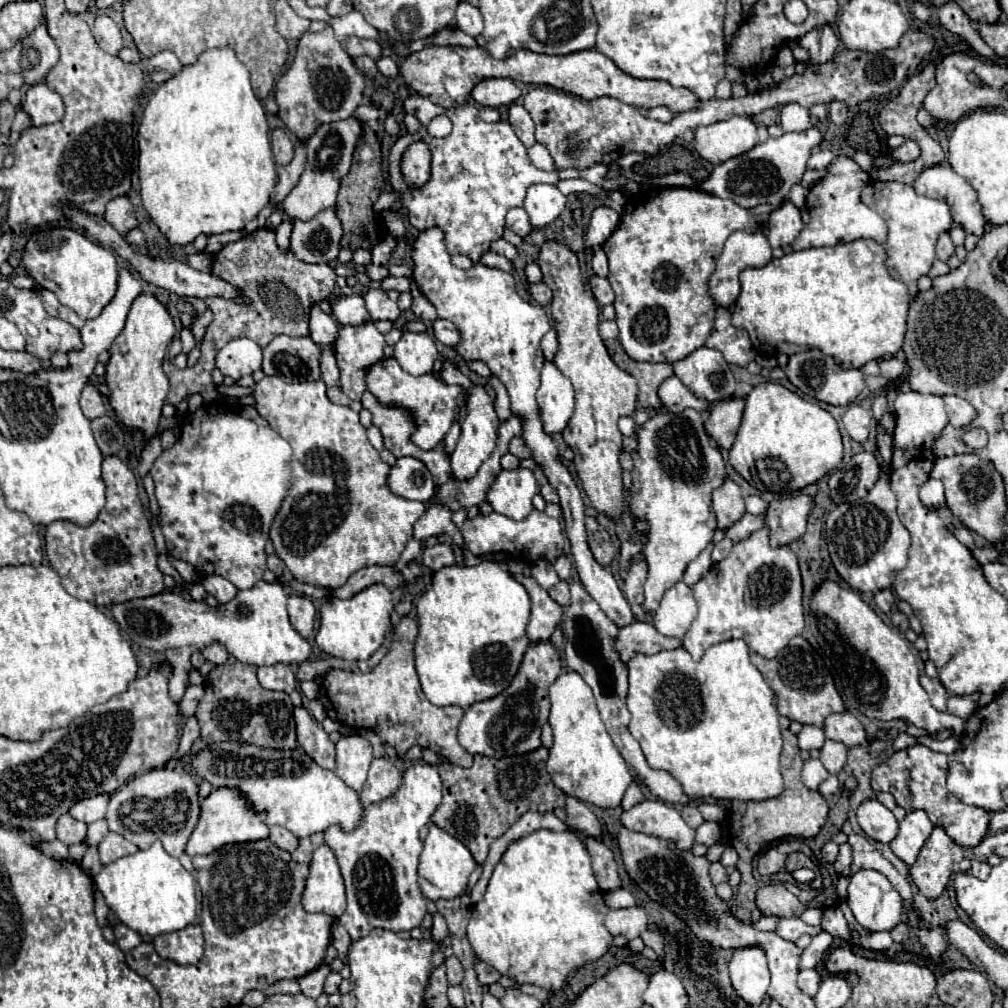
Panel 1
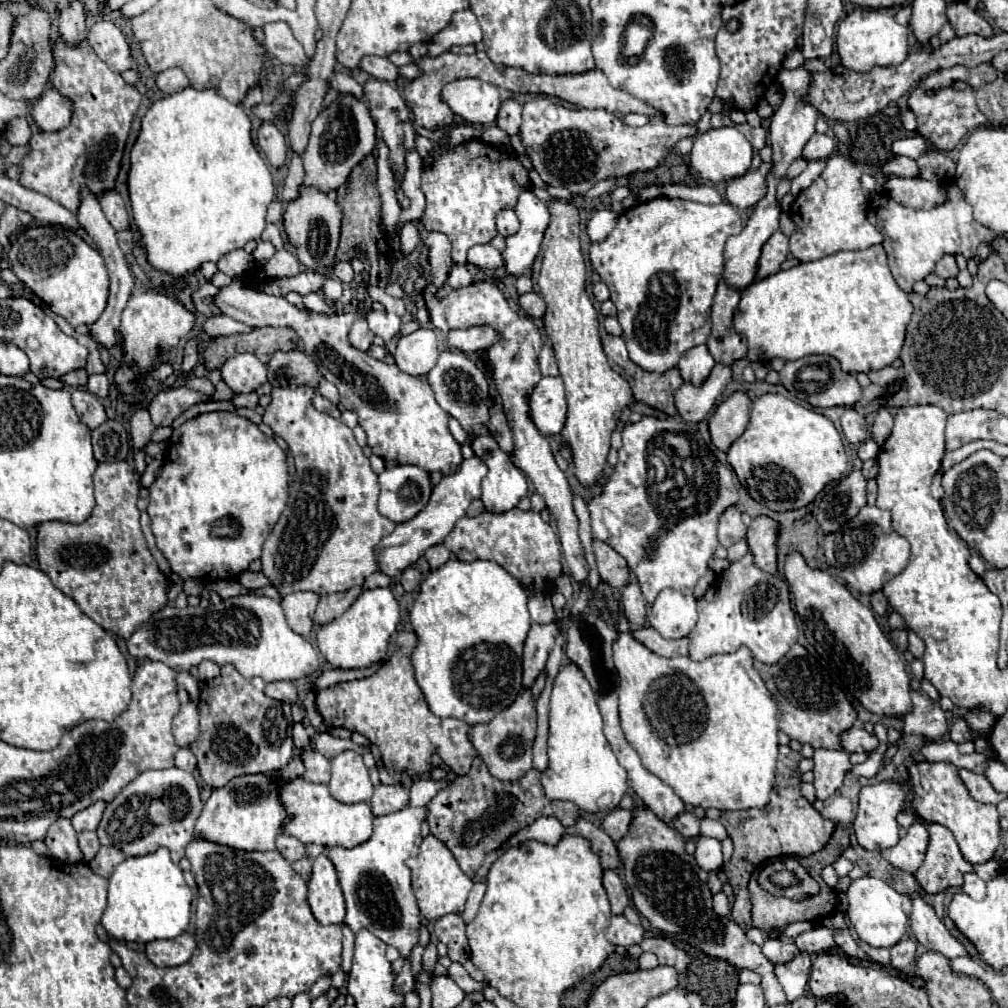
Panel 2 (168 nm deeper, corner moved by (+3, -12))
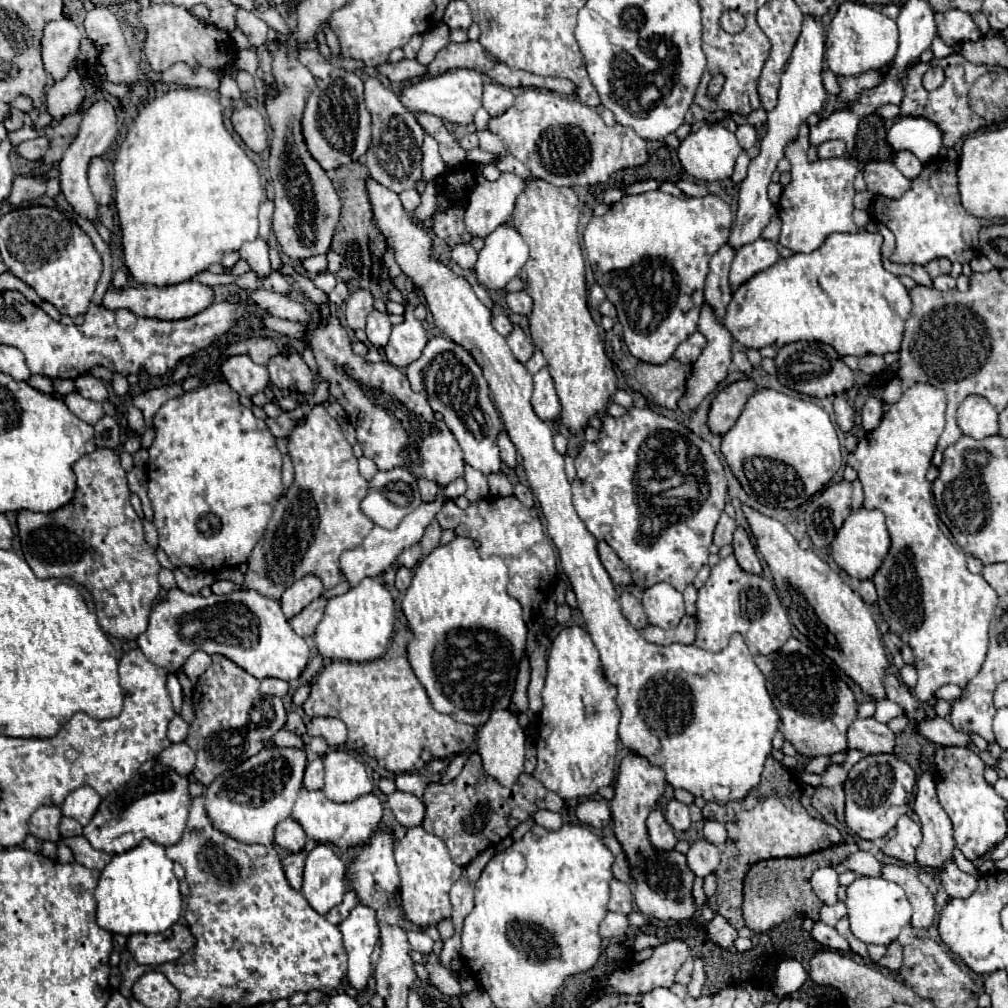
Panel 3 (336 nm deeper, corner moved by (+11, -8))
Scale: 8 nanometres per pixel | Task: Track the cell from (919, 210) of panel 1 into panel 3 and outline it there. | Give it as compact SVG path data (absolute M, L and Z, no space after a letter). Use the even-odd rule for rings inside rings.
M930 161L930 165L924 165L922 175L912 181L910 191L906 191L900 199L888 199L882 195L876 197L872 219L886 225L896 237L896 251L890 255L892 263L926 265L928 261L940 257L968 263L976 255L978 231L986 225L986 219L972 217L962 209L956 169L956 161Z

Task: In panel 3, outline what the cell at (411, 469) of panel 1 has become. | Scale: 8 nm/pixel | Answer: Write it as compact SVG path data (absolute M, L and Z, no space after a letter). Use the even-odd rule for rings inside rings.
M394 467L390 471L378 471L370 479L368 495L360 507L376 525L394 529L420 503L416 477L408 469Z

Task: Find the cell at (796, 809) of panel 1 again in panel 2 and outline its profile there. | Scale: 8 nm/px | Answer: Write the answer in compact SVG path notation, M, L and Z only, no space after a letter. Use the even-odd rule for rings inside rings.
M780 747L778 767L776 767L776 783L770 793L770 801L764 809L746 809L746 811L722 811L720 823L726 827L728 835L734 841L734 855L730 861L724 863L722 871L728 877L728 883L734 889L734 905L732 905L732 919L742 927L752 927L750 921L750 897L748 897L748 881L754 869L758 869L764 861L780 857L780 855L794 855L794 857L808 857L820 851L834 833L834 823L824 819L812 803L808 803L800 793L800 773L796 771L798 761L802 759L800 753L792 751L790 747Z

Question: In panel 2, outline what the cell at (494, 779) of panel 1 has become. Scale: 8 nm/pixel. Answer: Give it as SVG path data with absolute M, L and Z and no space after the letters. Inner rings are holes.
M480 757L474 759L472 769L456 777L454 783L442 791L428 803L426 821L430 825L430 833L438 837L456 857L460 869L474 877L478 867L482 865L484 857L506 843L514 833L528 827L542 815L552 815L562 821L564 827L570 827L580 817L578 807L570 801L550 801L544 795L540 785L540 773L530 769L522 779L508 783L498 781L488 773L488 767Z

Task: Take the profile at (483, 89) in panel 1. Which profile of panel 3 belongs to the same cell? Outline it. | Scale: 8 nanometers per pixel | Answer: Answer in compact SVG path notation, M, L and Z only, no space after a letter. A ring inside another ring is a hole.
M452 69L444 75L432 77L428 81L418 81L408 89L400 91L400 101L412 113L432 113L448 123L470 125L474 123L474 113L482 107L482 75L474 69Z

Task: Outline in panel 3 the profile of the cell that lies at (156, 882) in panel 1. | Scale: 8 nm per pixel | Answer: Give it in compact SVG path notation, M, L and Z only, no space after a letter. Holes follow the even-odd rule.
M150 839L122 855L114 855L104 867L94 895L98 901L96 923L110 933L164 933L182 913L182 895L172 861L164 855L164 847Z

